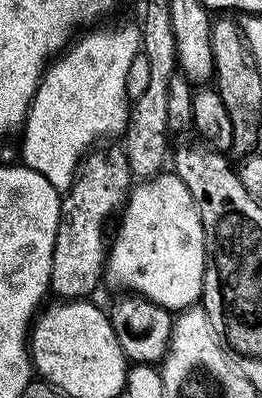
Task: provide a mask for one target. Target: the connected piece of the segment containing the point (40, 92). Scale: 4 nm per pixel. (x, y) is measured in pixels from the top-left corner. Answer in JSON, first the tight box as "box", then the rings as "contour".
{"box":[18,25,141,194],"contour":[[[137,25],[98,29],[87,31],[90,33],[84,37],[81,35],[47,65],[32,105],[28,108],[28,119],[22,125],[24,145],[20,152],[18,148],[19,159],[25,168],[38,170],[38,174],[42,174],[42,178],[46,178],[46,182],[50,182],[50,186],[54,186],[54,190],[61,194],[67,192],[68,187],[76,181],[80,162],[94,145],[105,138],[119,137],[128,126],[130,101],[126,94],[127,71],[130,70],[133,58],[141,51],[141,31]]]}

